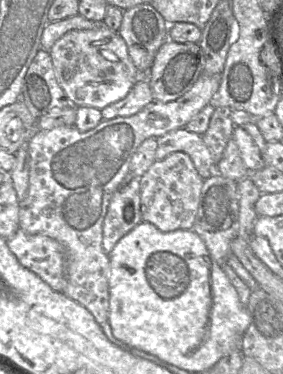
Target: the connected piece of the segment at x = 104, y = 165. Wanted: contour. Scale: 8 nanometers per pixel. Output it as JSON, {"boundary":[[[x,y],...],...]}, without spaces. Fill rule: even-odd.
{"boundary":[[[202,72],[192,88],[180,98],[169,102],[153,101],[138,113],[101,120],[91,130],[82,132],[75,126],[60,126],[38,130],[29,141],[29,186],[25,198],[19,201],[19,229],[27,234],[42,234],[58,241],[65,252],[66,287],[63,294],[84,307],[98,325],[108,321],[109,314],[109,260],[102,249],[102,229],[110,200],[123,179],[130,173],[134,153],[147,138],[158,138],[184,128],[206,107],[217,92],[221,74]]]}

